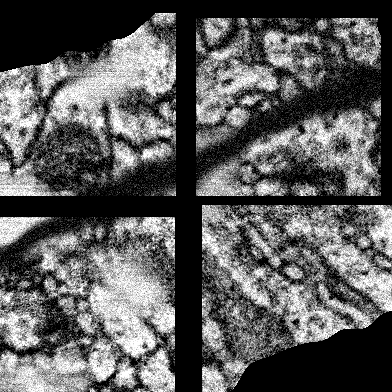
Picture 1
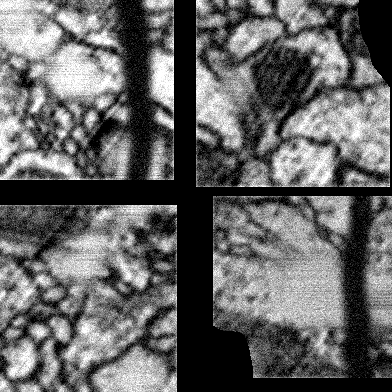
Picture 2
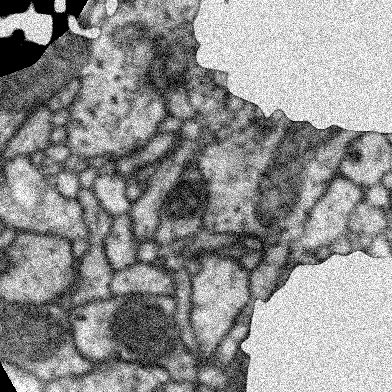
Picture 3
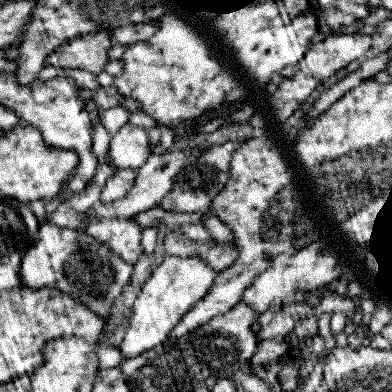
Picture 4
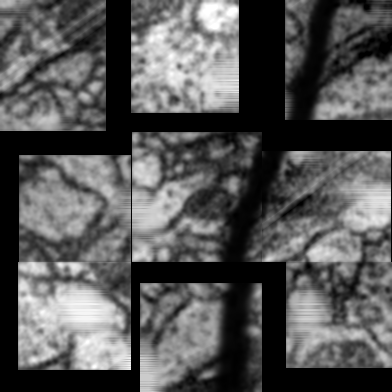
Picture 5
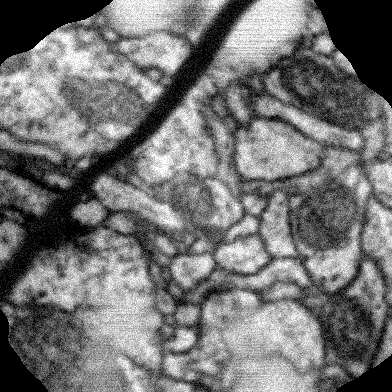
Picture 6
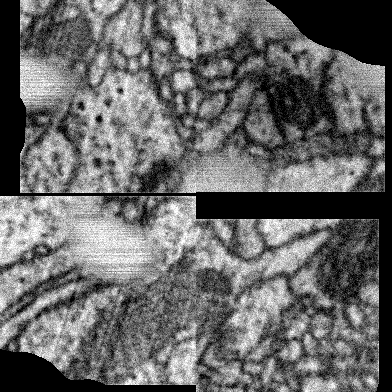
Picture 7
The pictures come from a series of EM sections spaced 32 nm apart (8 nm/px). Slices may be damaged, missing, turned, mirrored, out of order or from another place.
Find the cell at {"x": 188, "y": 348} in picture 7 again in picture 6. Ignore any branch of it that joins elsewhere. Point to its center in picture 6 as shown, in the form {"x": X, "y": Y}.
{"x": 167, "y": 50}

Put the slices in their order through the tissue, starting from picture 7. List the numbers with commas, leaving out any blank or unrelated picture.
7, 4, 5, 2, 3, 1, 6

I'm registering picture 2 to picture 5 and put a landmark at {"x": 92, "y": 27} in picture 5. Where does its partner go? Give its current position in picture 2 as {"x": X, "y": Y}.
{"x": 53, "y": 223}

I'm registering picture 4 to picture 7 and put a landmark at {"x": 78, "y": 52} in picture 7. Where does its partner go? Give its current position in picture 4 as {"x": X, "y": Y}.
{"x": 118, "y": 11}

